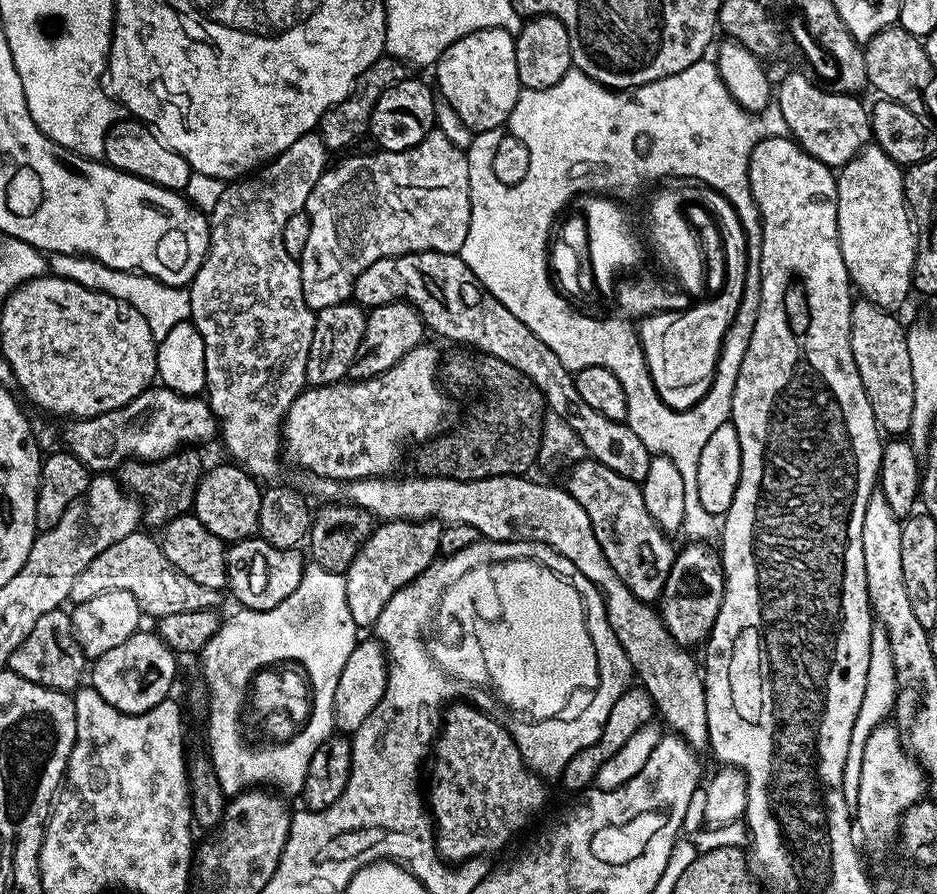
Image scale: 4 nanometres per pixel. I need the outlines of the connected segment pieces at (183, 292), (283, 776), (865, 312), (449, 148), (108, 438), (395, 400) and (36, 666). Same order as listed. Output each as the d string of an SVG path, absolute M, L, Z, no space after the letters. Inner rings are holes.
M64 258L59 262L61 264L54 268L55 275L66 278L70 282L78 282L95 292L105 292L134 306L134 310L138 310L138 314L142 314L146 318L146 322L158 342L162 341L174 326L178 326L178 322L191 317L190 294L187 287L166 286L154 278L143 276L140 272L114 270L102 262L87 258Z
M313 563L305 567L298 590L294 590L286 602L278 602L274 610L236 610L229 620L227 617L221 623L218 634L214 634L214 638L206 642L203 652L199 653L198 661L204 667L202 680L207 685L207 751L225 797L237 796L239 792L257 786L271 786L288 798L299 797L303 793L306 770L310 766L310 758L314 758L314 750L322 746L327 736L333 735L334 690L338 690L342 666L346 666L346 658L350 658L357 643L358 629L354 618L350 618L350 606L346 606L343 575L322 570ZM276 656L296 656L296 660L304 660L304 664L308 664L308 672L312 672L312 680L316 684L316 712L312 715L312 724L304 728L304 736L287 747L260 752L236 737L236 717L241 709L241 692L244 692L248 672L252 672L256 664L264 664L264 660L276 660Z
M863 298L853 299L850 310L850 350L854 354L854 366L858 366L858 378L862 378L866 398L870 398L870 410L874 410L874 418L881 433L892 438L911 433L914 418L914 374L910 366L908 334L905 325L900 325L896 316L899 315Z
M433 130L421 144L410 150L402 150L401 152L376 150L373 156L352 156L349 160L342 161L337 168L335 166L329 167L318 178L306 205L306 211L310 218L310 238L306 242L306 250L298 257L300 273L302 274L302 294L306 298L306 306L319 310L326 306L345 303L352 296L352 287L358 274L362 274L362 270L366 270L366 266L374 266L374 262L378 262L382 258L420 251L459 253L460 247L466 242L466 230L470 230L471 209L472 203L468 193L467 155L458 146L454 146L454 142L450 142L450 138L446 138L439 130Z
M149 386L126 406L97 416L76 418L69 424L72 425L64 432L64 440L68 443L65 444L67 451L74 453L87 468L96 474L111 473L129 460L161 460L185 446L200 446L196 444L210 439L211 436L215 437L218 432L216 416L212 413L207 399L199 395L183 396L163 386Z
M423 342L417 345L416 348L410 350L400 361L395 362L394 366L390 366L390 370L386 370L374 378L366 378L365 380L348 378L341 383L331 384L330 386L318 386L317 388L311 386L305 387L303 392L300 392L292 399L290 410L284 416L282 425L283 455L290 463L297 464L300 468L305 468L308 474L312 476L321 476L323 480L347 482L350 480L367 480L369 478L387 477L389 473L391 473L388 471L403 458L404 451L406 451L411 444L423 446L445 431L446 425L444 425L444 423L448 420L448 400L444 397L443 390L440 389L441 381L438 379L438 373L441 371L441 368L442 355L440 356L439 350L436 349L434 345L429 344L429 342Z
M63 607L50 610L50 614L42 614L38 622L34 622L34 630L26 634L26 638L10 654L7 671L26 678L26 682L34 682L38 686L53 688L59 692L75 693L81 687L86 676L86 657L82 646L72 629L72 617Z

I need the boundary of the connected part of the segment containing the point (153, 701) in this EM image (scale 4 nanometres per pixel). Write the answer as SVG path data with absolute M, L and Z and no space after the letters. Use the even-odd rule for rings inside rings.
M136 631L133 636L126 638L126 642L122 642L122 646L114 646L114 650L106 650L106 654L95 657L93 664L96 665L93 668L91 665L90 668L91 687L96 688L98 694L102 694L102 698L106 698L106 702L110 702L110 706L114 706L119 712L129 712L132 716L150 710L169 699L171 692L168 691L171 690L172 683L176 680L177 657L162 643L155 631L144 631Z

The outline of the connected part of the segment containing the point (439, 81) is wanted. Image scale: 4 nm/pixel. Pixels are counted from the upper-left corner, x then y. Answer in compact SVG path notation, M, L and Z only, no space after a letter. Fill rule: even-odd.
M483 28L450 45L434 65L435 87L473 133L505 127L522 91L518 82L516 38L504 28Z

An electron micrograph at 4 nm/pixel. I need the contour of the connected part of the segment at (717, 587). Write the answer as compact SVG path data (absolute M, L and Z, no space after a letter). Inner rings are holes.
M688 542L677 551L666 580L658 611L666 630L681 646L703 645L712 633L724 597L724 568L715 547L704 542Z

